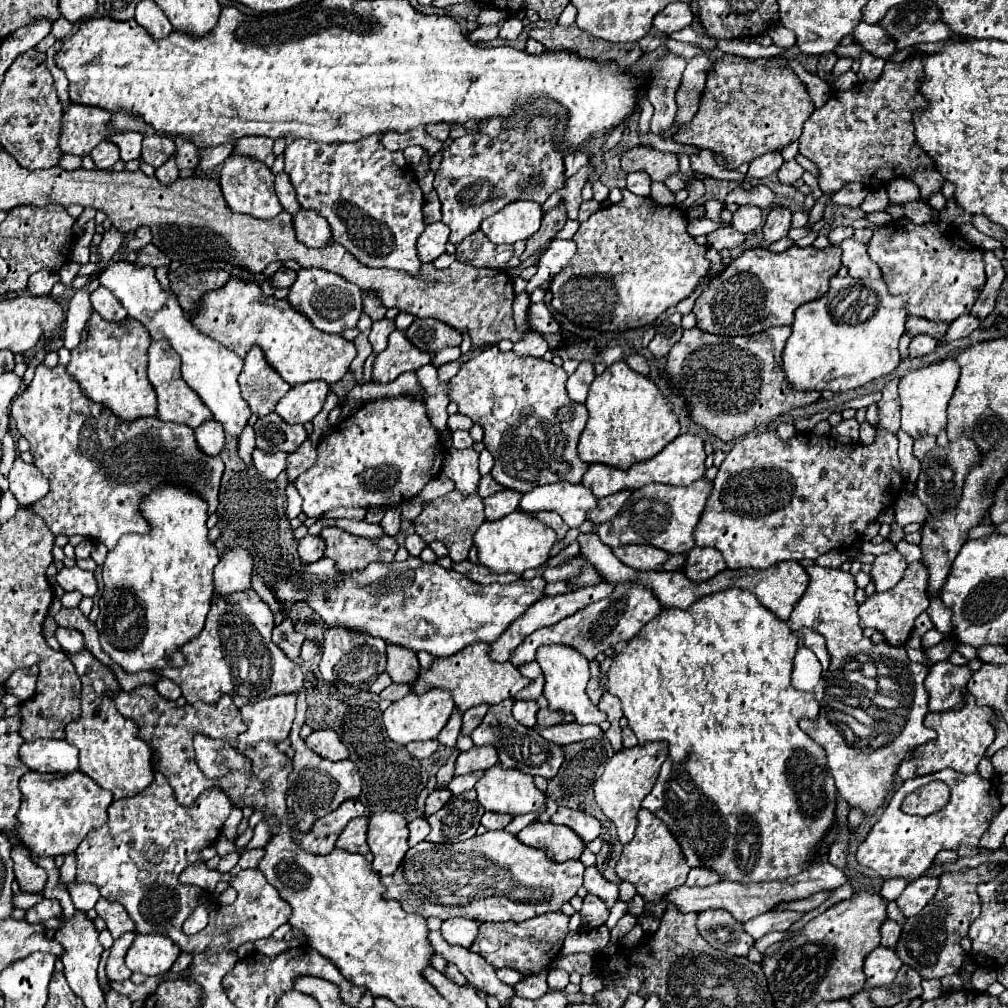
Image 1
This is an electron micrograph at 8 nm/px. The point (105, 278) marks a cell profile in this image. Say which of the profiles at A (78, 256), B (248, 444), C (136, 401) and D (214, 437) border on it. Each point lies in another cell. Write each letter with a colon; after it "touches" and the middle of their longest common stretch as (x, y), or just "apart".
A: apart
B: touches (241, 431)
C: touches (142, 327)
D: touches (221, 425)

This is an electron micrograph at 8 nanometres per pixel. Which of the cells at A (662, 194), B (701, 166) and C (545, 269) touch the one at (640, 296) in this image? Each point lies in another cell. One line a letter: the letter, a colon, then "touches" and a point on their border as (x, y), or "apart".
A: touches (658, 204)
B: apart
C: touches (569, 260)

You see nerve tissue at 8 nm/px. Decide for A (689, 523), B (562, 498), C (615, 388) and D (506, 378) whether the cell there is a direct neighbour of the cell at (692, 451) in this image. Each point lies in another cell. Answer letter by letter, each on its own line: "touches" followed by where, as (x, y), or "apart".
A: touches (667, 483)
B: touches (589, 489)
C: touches (636, 461)
D: touches (585, 473)

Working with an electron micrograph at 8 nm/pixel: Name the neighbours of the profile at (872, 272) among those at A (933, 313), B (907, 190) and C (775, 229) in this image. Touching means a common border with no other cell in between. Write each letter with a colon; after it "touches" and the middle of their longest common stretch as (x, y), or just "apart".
A: touches (873, 261)
B: apart
C: apart

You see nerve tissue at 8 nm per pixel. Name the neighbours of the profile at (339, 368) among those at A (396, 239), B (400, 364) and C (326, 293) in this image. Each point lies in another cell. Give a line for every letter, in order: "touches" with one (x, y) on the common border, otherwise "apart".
A: apart
B: apart
C: touches (309, 320)

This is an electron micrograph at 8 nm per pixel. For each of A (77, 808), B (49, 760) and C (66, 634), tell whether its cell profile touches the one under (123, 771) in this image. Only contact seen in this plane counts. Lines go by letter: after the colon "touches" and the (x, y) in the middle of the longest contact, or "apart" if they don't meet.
A: touches (96, 783)
B: touches (77, 749)
C: touches (75, 653)

